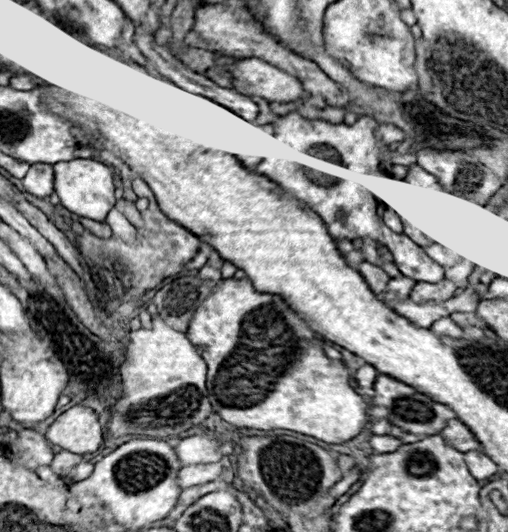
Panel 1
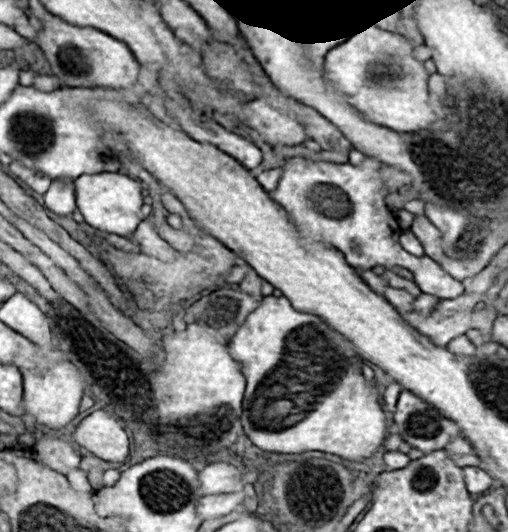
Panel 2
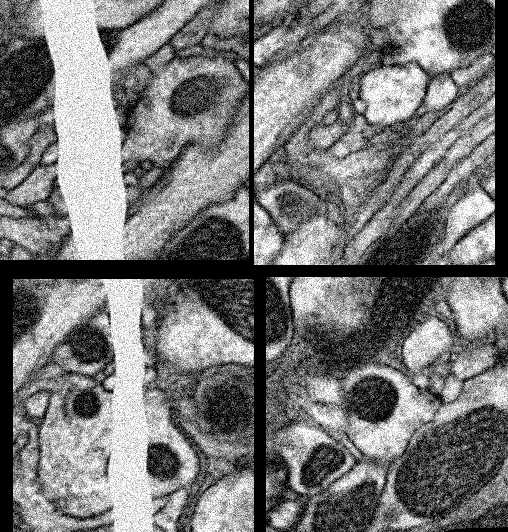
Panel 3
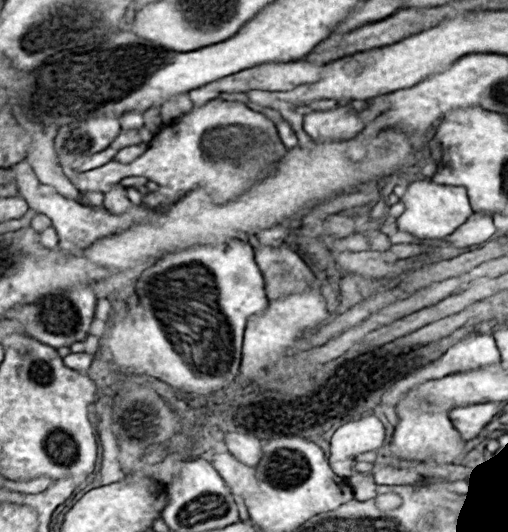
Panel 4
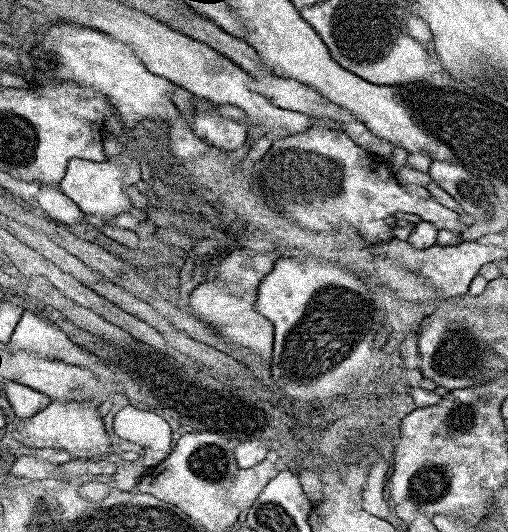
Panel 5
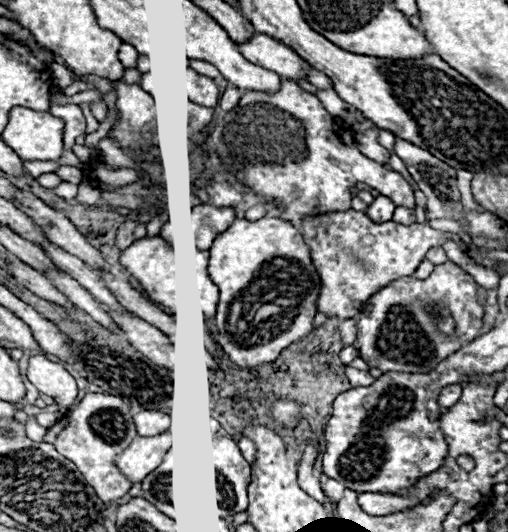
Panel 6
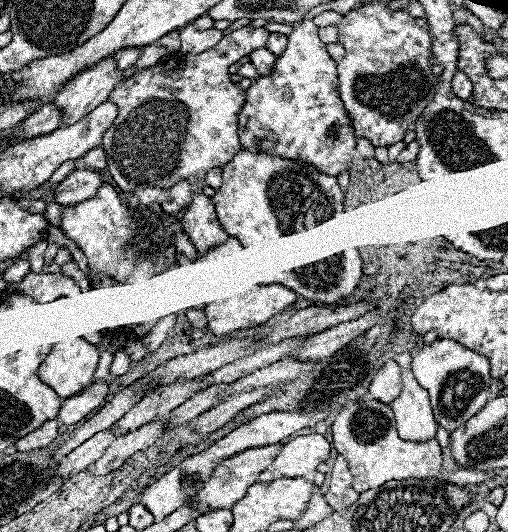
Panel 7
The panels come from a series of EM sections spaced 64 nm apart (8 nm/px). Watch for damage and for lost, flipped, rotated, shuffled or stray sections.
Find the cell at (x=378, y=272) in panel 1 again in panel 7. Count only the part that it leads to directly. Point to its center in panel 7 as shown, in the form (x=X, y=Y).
(x=263, y=59)

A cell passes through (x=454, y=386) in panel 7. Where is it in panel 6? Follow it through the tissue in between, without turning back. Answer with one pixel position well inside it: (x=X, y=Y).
(x=221, y=483)

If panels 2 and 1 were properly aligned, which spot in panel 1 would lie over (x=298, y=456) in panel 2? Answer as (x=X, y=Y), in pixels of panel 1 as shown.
(x=268, y=433)

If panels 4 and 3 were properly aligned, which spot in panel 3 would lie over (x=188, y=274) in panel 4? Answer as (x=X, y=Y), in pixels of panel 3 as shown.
(x=206, y=233)

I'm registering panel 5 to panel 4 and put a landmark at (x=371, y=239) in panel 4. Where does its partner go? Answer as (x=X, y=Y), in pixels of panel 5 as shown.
(x=153, y=228)

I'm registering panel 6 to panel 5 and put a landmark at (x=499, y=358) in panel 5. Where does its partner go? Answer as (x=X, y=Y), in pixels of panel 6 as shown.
(x=440, y=345)

